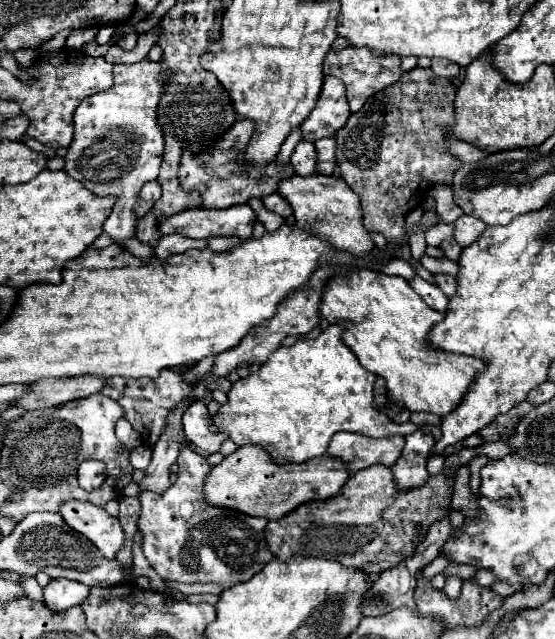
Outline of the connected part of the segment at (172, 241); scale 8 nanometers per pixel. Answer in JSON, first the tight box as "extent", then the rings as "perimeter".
{"extent":[155,234,207,260],"perimeter":[[[179,234],[163,236],[155,246],[155,256],[159,260],[165,260],[171,254],[179,254],[179,252],[185,252],[191,248],[207,248],[207,240],[193,240],[193,238],[185,238]]]}

